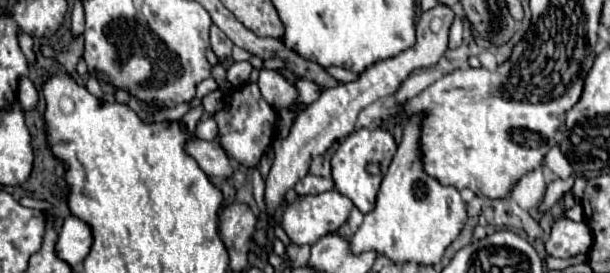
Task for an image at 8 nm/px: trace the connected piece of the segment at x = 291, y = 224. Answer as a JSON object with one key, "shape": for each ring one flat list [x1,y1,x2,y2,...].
{"shape":[[329,190,329,192,321,192,321,194,307,194,307,196,297,196,295,202,287,204,281,216,281,228,287,232,287,236,291,238,293,244,315,244,319,238,323,238,325,234,337,232,337,228,349,218,349,212,353,208,353,202,339,194,337,190]]}

